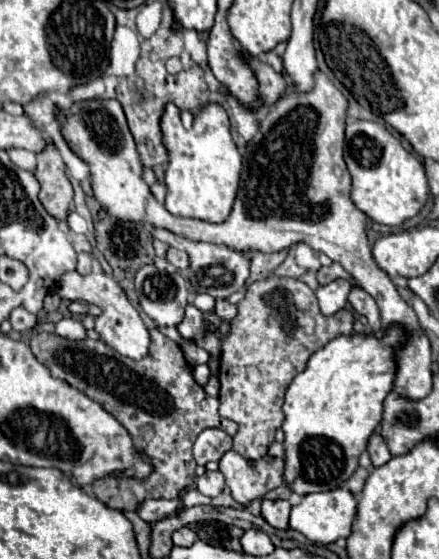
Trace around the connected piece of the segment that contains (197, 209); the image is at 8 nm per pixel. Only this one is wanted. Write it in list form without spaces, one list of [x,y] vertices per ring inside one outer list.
[[[168,104],[162,116],[162,132],[170,152],[170,164],[166,168],[166,210],[174,216],[192,216],[214,224],[224,222],[230,216],[242,170],[242,156],[232,142],[226,110],[218,104],[208,104],[194,116],[192,130],[184,130],[178,108]]]

